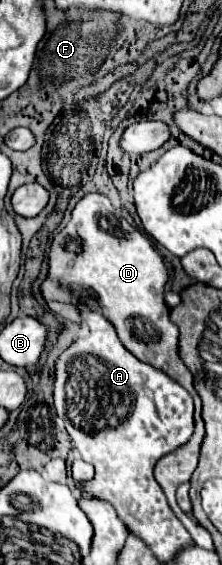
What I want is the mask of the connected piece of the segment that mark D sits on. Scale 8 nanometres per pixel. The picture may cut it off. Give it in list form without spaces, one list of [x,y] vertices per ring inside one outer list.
[[[92,193],[76,205],[66,229],[54,235],[50,247],[50,273],[42,283],[42,295],[46,301],[78,301],[86,309],[102,313],[116,327],[122,345],[132,355],[174,377],[194,397],[196,431],[190,445],[184,445],[178,453],[162,457],[154,469],[154,477],[160,481],[168,503],[174,505],[178,485],[190,481],[194,469],[198,467],[206,429],[200,415],[200,397],[192,385],[194,377],[178,355],[178,327],[170,321],[170,307],[164,301],[164,287],[166,263],[152,241],[134,225],[114,215],[108,197]]]

